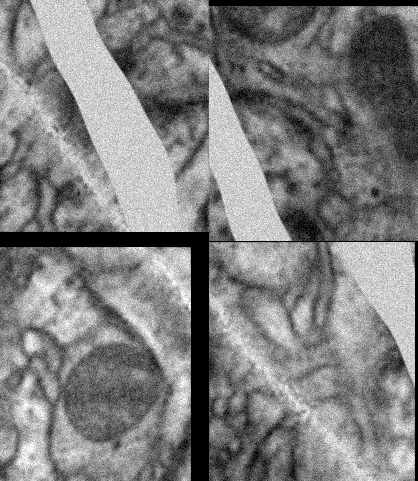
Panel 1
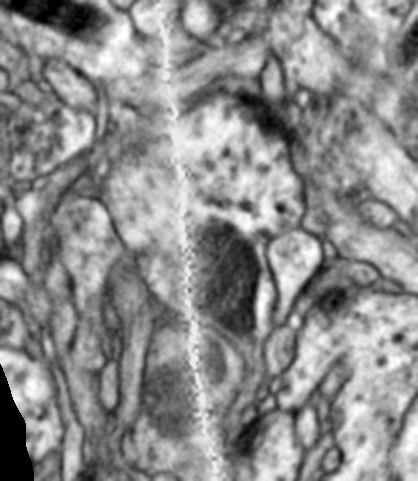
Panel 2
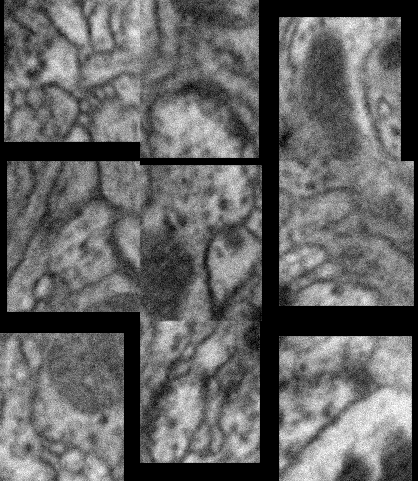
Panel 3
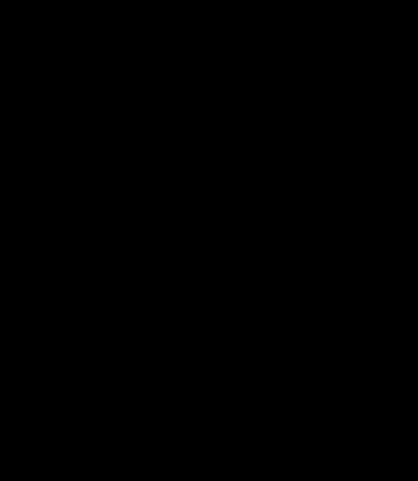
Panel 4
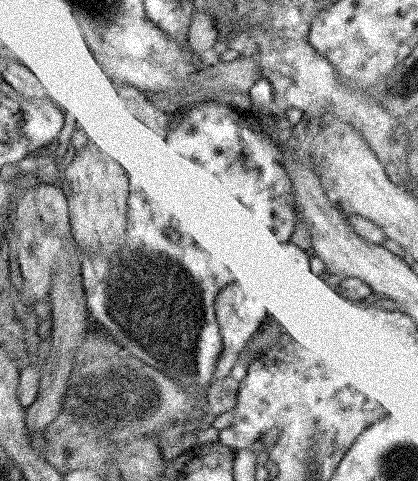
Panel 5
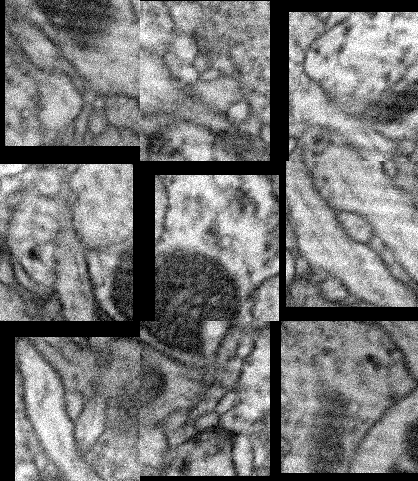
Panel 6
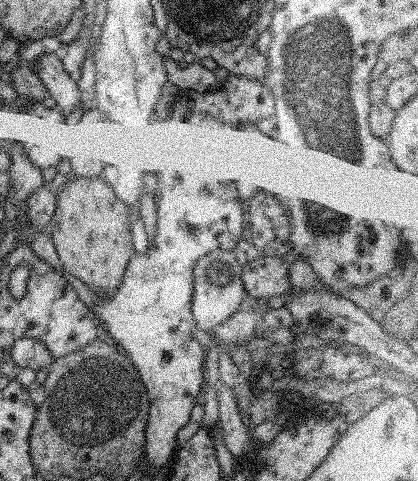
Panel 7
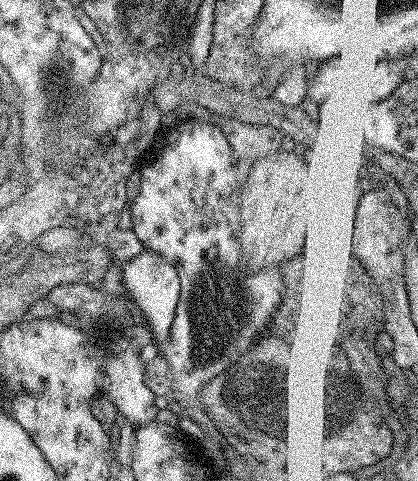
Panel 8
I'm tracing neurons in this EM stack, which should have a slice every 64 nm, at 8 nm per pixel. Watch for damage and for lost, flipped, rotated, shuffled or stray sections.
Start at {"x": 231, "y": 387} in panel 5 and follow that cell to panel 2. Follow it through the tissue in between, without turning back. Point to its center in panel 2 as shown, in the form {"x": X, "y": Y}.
{"x": 281, "y": 350}

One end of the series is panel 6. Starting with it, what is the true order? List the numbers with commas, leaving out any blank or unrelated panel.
6, 5, 2, 8, 3, 1, 7

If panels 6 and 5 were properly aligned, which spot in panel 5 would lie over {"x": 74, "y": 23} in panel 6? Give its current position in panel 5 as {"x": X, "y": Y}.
{"x": 94, "y": 16}

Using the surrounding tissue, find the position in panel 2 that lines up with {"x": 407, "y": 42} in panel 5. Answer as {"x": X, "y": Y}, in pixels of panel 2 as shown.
{"x": 399, "y": 11}

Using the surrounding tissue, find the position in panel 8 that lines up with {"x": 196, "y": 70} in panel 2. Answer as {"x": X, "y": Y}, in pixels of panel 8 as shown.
{"x": 209, "y": 89}

